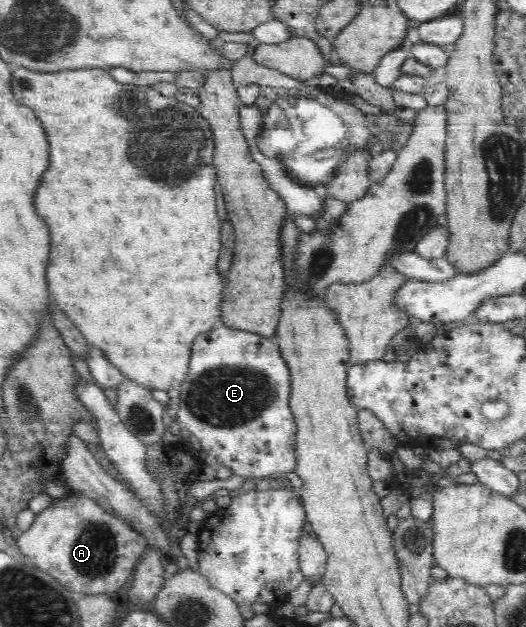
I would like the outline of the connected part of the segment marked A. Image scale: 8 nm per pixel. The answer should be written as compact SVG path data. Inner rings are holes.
M72 491L56 498L52 506L37 513L28 530L18 537L16 545L25 560L50 574L70 591L84 596L116 594L130 579L136 563L149 549L146 538L136 532L124 518L104 510L96 499Z

